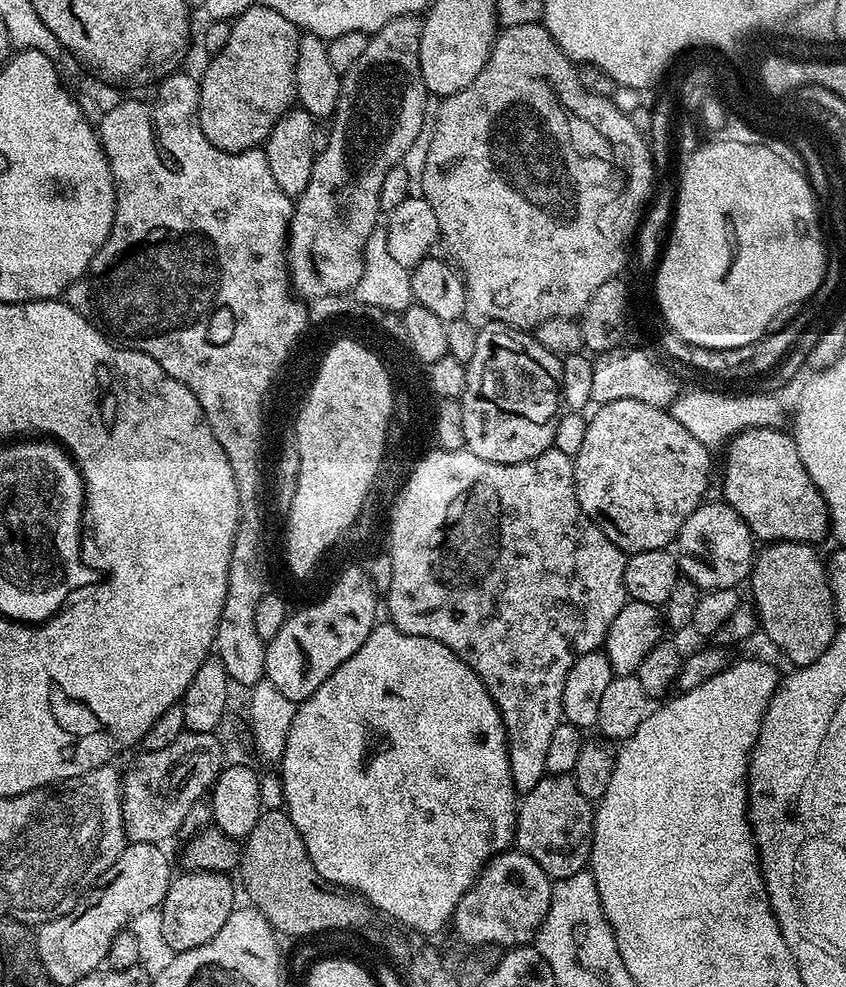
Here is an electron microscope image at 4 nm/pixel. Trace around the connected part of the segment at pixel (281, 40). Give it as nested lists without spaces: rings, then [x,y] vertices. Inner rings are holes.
[[[266,6],[247,8],[241,16],[231,21],[230,38],[226,46],[211,57],[204,77],[199,77],[200,85],[200,125],[202,134],[210,138],[214,146],[223,152],[245,152],[258,148],[267,140],[270,130],[288,113],[296,100],[295,63],[298,59],[301,29],[294,22],[282,18],[278,10]]]

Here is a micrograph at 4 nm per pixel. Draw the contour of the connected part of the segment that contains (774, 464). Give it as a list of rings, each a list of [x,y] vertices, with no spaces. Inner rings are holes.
[[[747,428],[730,440],[728,457],[724,460],[724,496],[723,499],[746,522],[753,537],[760,542],[793,540],[799,544],[819,545],[819,540],[829,535],[830,521],[828,507],[822,494],[814,486],[810,474],[798,458],[798,446],[787,431],[779,428]]]

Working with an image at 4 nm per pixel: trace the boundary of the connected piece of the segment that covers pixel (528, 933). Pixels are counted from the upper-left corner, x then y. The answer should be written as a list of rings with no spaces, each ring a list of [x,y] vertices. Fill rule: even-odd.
[[[519,850],[499,852],[458,902],[450,921],[456,927],[457,941],[464,946],[494,944],[504,950],[531,945],[550,910],[552,886],[553,881],[532,856]]]

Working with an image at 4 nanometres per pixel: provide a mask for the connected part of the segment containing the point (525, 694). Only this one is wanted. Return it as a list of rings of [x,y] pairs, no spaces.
[[[556,448],[538,454],[538,458],[530,458],[517,464],[499,464],[486,462],[486,458],[478,458],[467,450],[447,450],[443,455],[433,455],[420,465],[404,492],[403,500],[396,511],[396,523],[388,528],[387,536],[392,549],[390,555],[394,566],[394,578],[390,578],[390,590],[386,594],[388,612],[391,623],[406,634],[414,634],[422,638],[434,638],[434,642],[442,642],[486,686],[486,690],[494,698],[498,710],[504,719],[504,729],[508,735],[508,757],[510,758],[510,774],[517,793],[523,794],[534,790],[538,782],[546,774],[546,753],[550,747],[550,737],[554,729],[564,720],[562,710],[562,690],[566,686],[566,674],[570,674],[570,666],[578,662],[587,652],[595,652],[603,645],[606,634],[610,630],[610,622],[618,615],[618,610],[629,601],[628,591],[624,585],[624,562],[626,553],[619,548],[590,517],[578,506],[576,487],[574,486],[573,457],[562,454]]]

